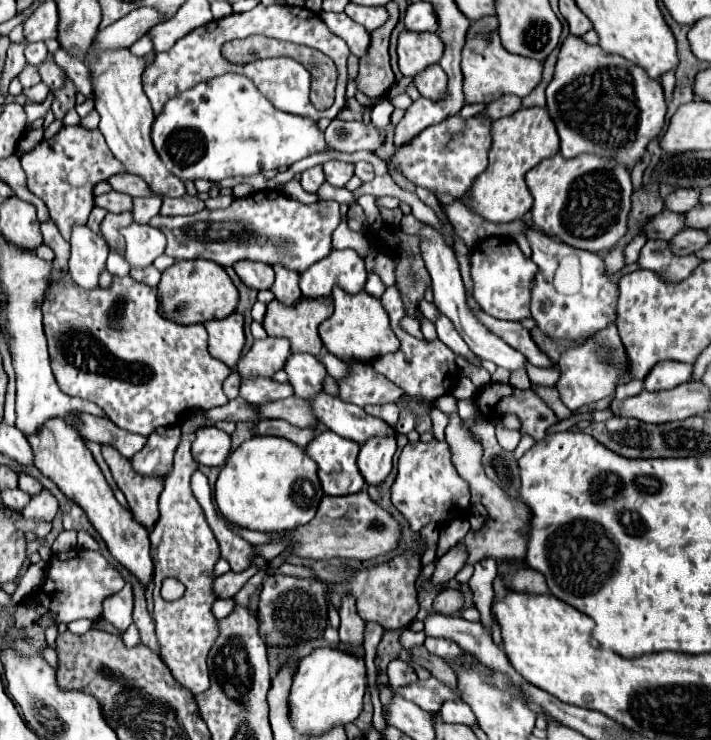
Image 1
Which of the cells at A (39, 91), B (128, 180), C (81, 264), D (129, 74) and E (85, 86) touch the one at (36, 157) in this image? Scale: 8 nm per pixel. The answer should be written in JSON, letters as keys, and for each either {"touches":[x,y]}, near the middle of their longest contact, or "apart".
{"A":"apart","B":{"touches":[115,174]},"C":{"touches":[73,229]},"D":{"touches":[110,150]},"E":"apart"}

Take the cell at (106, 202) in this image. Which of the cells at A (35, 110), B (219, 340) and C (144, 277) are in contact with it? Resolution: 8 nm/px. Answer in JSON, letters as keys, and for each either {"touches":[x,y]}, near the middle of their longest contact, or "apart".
{"A":"apart","B":"apart","C":"apart"}

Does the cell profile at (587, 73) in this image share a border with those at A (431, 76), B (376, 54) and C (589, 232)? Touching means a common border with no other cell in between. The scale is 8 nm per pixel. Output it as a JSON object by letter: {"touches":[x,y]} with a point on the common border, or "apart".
{"A":"apart","B":"apart","C":{"touches":[594,155]}}

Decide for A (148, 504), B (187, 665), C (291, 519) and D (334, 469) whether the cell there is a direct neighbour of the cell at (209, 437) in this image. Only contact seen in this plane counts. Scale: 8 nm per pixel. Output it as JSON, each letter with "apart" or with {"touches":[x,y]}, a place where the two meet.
{"A":"apart","B":{"touches":[191,453]},"C":{"touches":[227,457]},"D":"apart"}

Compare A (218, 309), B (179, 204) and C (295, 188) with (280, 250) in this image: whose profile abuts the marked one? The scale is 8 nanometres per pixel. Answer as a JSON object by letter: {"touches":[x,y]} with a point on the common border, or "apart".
{"A":{"touches":[202,259]},"B":{"touches":[181,215]},"C":{"touches":[298,200]}}

